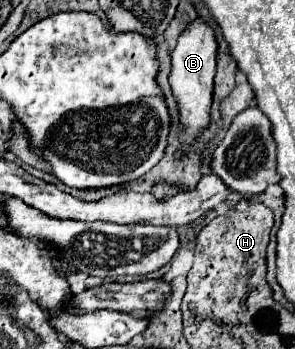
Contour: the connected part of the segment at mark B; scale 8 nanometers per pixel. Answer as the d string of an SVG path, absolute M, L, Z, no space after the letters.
M195 18L179 34L177 46L171 56L173 56L173 70L169 74L169 82L173 88L173 96L179 104L181 122L185 124L181 142L183 146L187 146L199 134L199 130L203 130L209 124L213 78L215 78L215 56L217 56L217 42L215 42L213 28L203 18Z

